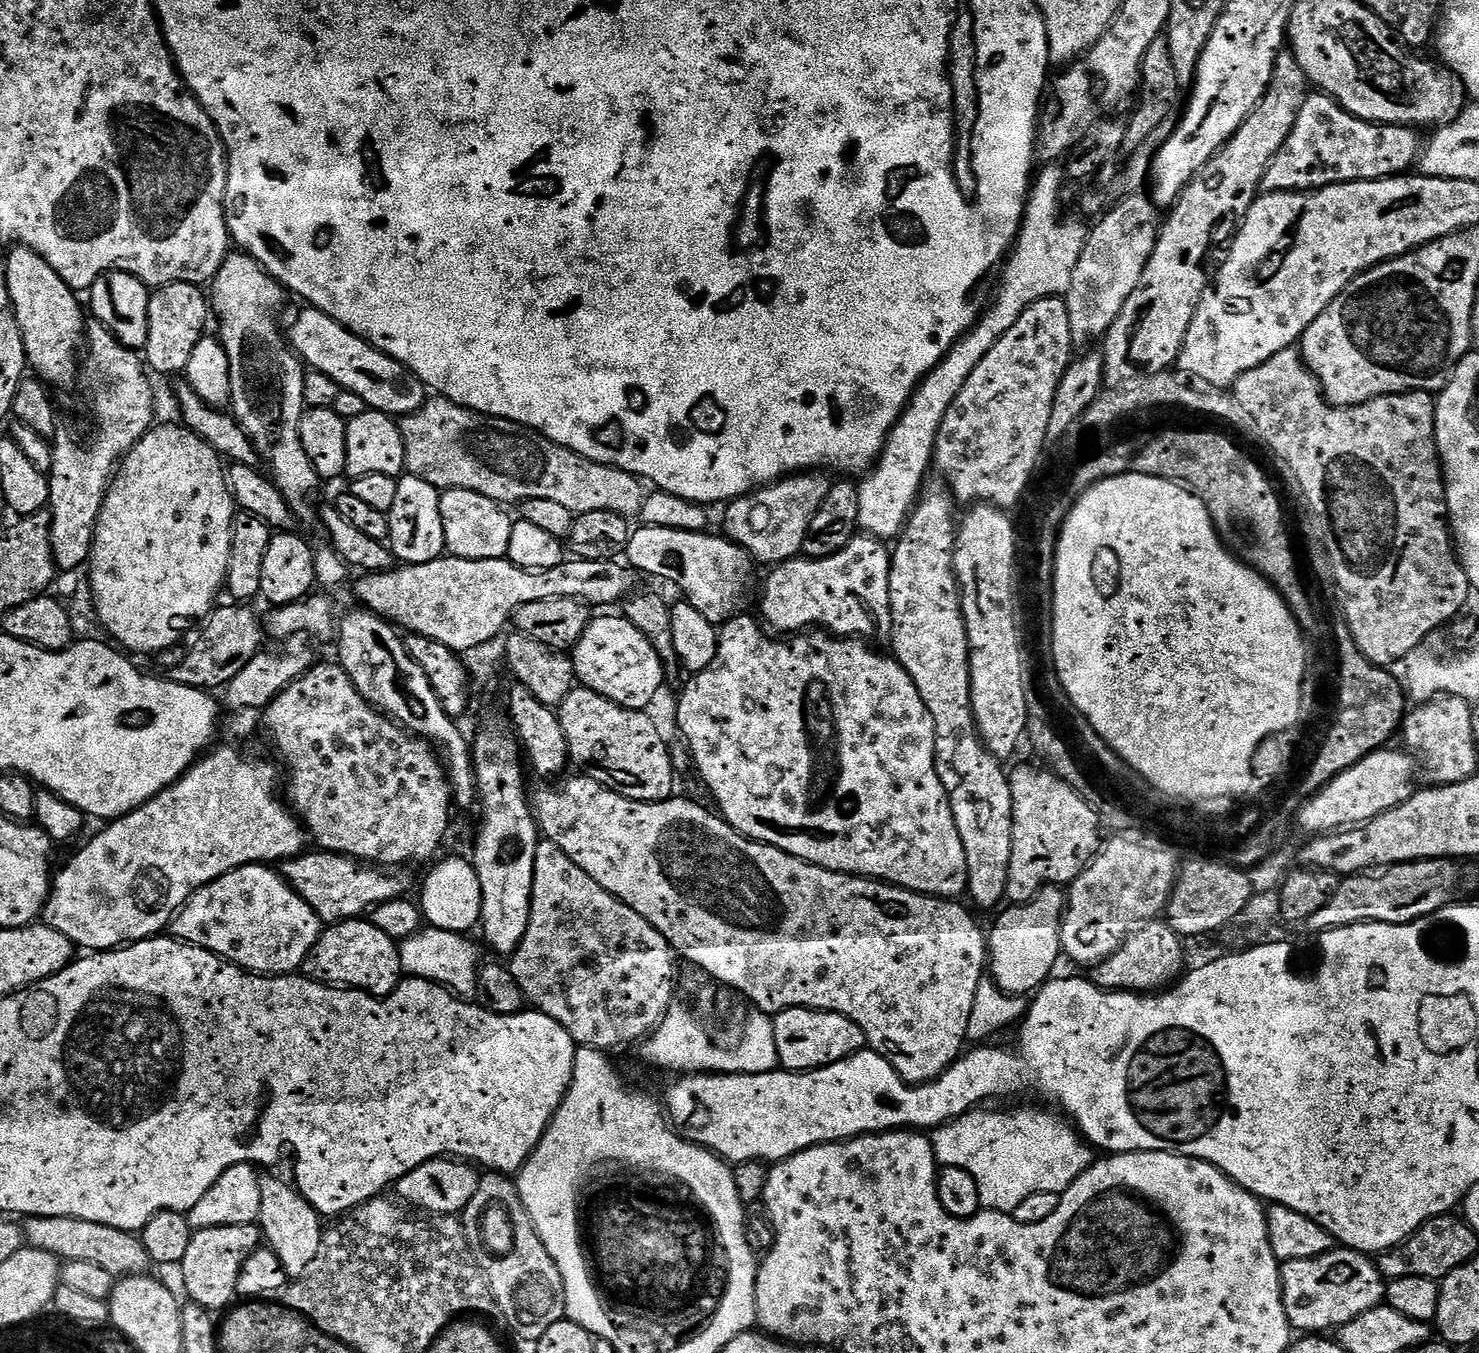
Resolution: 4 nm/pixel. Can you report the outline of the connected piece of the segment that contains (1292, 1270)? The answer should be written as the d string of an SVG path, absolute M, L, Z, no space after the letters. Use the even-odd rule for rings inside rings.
M1336 1246L1331 1252L1318 1258L1302 1258L1281 1264L1280 1281L1284 1291L1284 1309L1293 1329L1300 1334L1324 1334L1329 1331L1327 1328L1339 1330L1346 1322L1354 1322L1354 1318L1366 1314L1366 1310L1381 1307L1386 1300L1386 1281L1381 1276L1379 1267L1368 1260L1371 1259L1363 1252Z

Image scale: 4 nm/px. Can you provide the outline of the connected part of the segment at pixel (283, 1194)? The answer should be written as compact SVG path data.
M261 1175L262 1206L260 1207L258 1227L267 1247L277 1256L287 1275L299 1278L311 1269L316 1262L316 1257L320 1254L322 1217L314 1210L314 1206L310 1206L310 1202L306 1202L306 1198L299 1188L293 1186L289 1181L288 1184L276 1176Z

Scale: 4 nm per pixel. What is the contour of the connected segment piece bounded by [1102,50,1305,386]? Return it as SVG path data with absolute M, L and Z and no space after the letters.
M1281 51L1272 67L1272 76L1268 87L1264 89L1264 97L1256 105L1256 109L1242 122L1242 126L1226 142L1222 151L1188 183L1188 188L1180 195L1174 207L1167 213L1168 221L1163 221L1156 237L1156 245L1146 262L1146 270L1130 298L1126 298L1126 306L1122 306L1122 314L1110 326L1107 336L1102 341L1104 358L1104 378L1109 385L1123 384L1125 380L1137 379L1136 368L1149 368L1149 373L1169 371L1179 361L1180 351L1184 345L1186 334L1190 330L1190 322L1204 295L1204 255L1212 244L1212 235L1223 220L1239 221L1250 210L1260 192L1260 183L1278 150L1290 138L1290 130L1294 130L1296 115L1300 113L1302 92L1300 84L1305 83L1302 70L1291 51Z

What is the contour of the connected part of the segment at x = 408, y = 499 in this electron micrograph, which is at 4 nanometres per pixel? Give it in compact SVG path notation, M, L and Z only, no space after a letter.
M405 474L397 479L398 495L388 513L387 543L392 555L401 565L425 564L445 555L444 531L442 530L441 489L435 488L420 476Z

